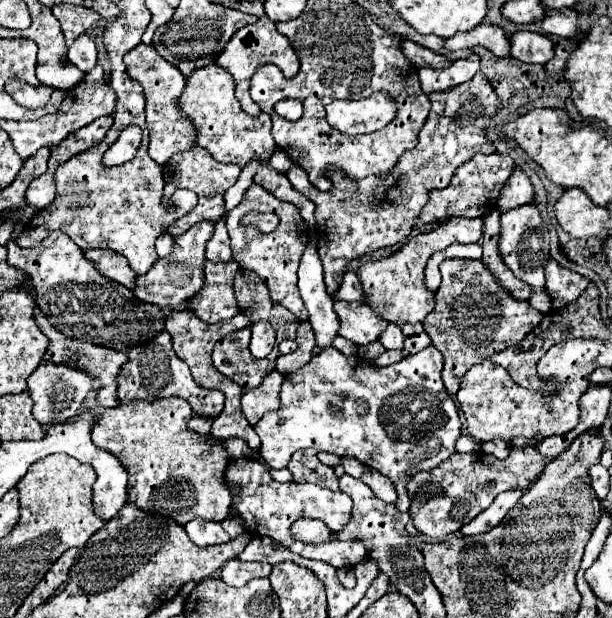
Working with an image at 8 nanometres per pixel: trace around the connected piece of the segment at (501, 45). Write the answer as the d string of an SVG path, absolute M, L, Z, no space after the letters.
M480 24L476 26L476 30L456 34L450 40L444 40L446 50L460 50L460 48L474 48L474 46L484 46L486 50L492 50L492 54L496 56L510 54L510 42L506 38L506 32L494 24Z

